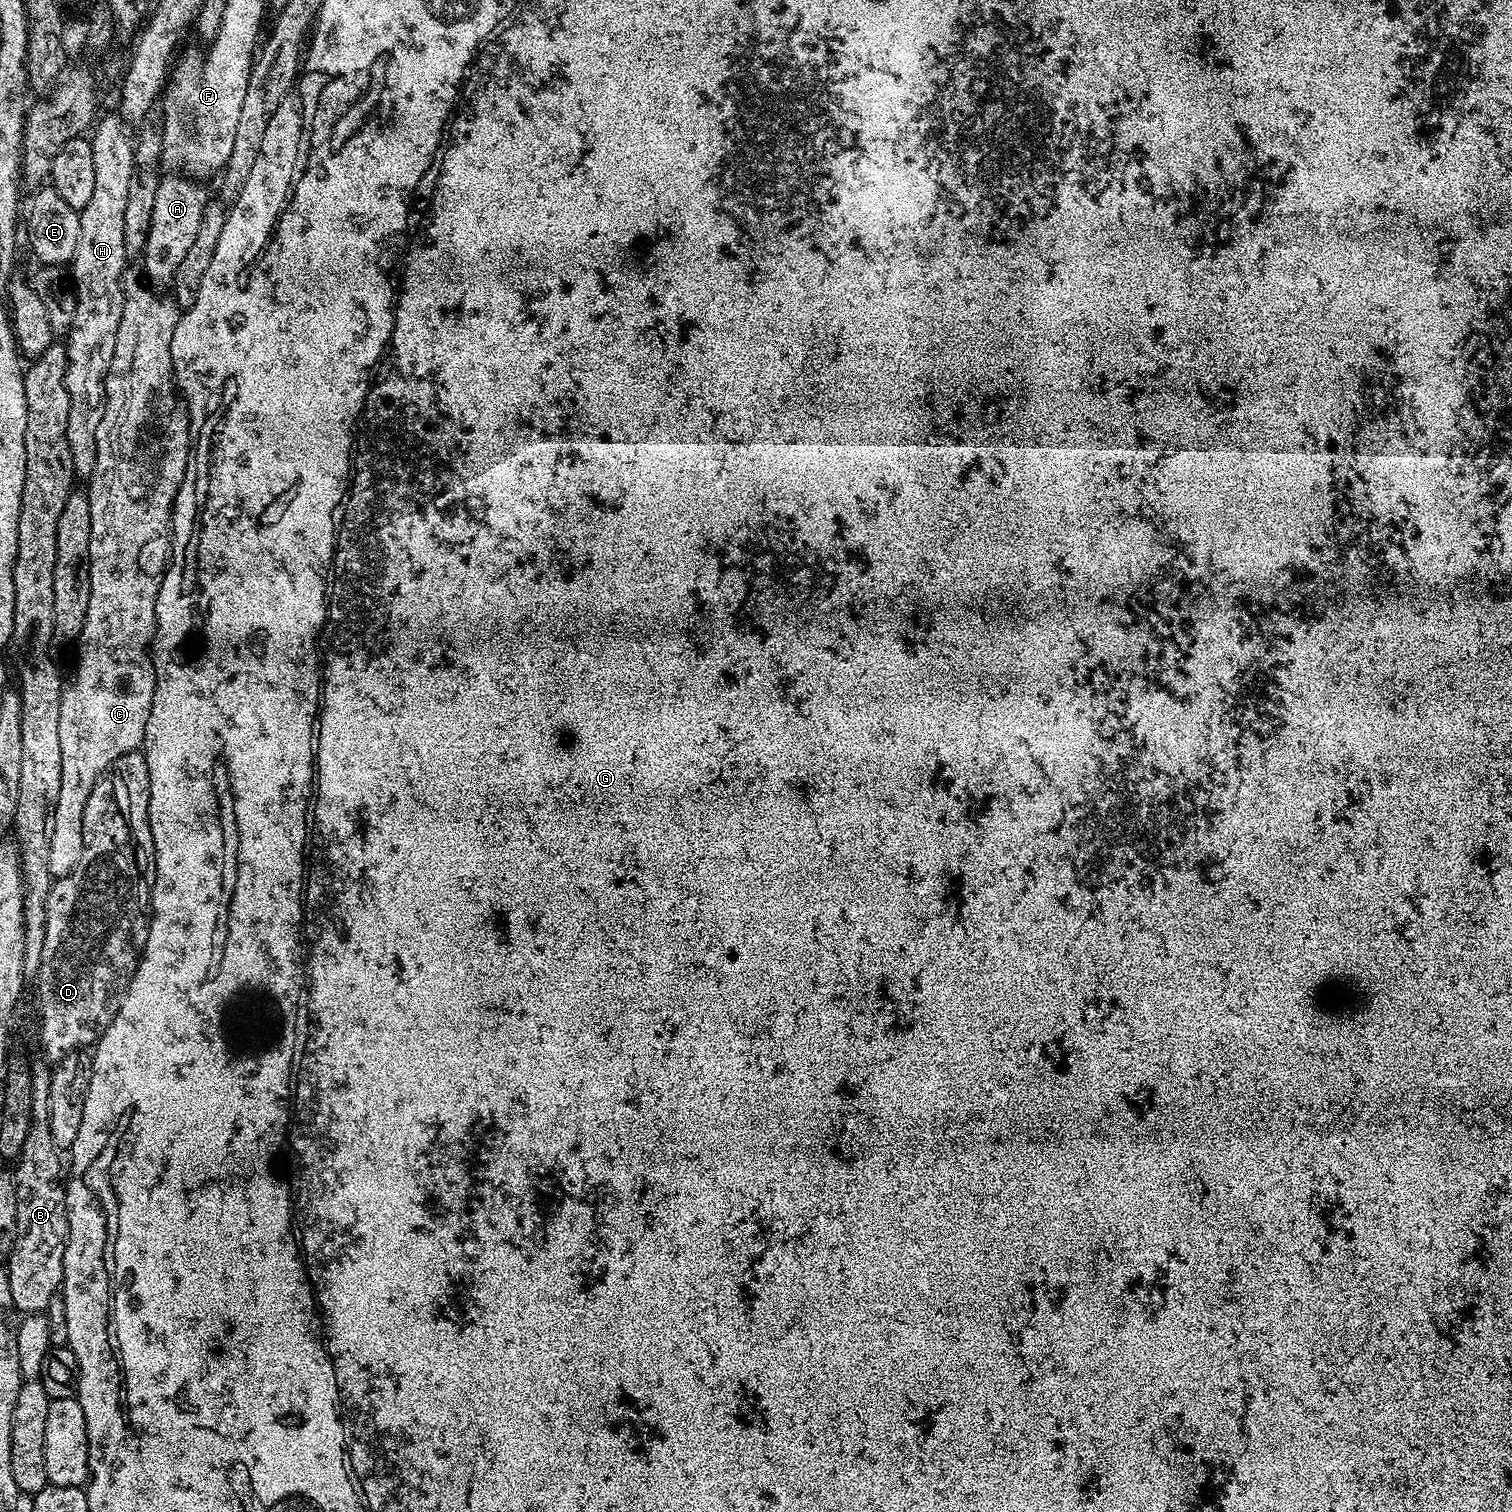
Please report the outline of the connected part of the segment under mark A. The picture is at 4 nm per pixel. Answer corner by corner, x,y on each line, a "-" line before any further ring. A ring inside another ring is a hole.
184,174
172,175
176,176
165,175
158,186
154,214
150,218
150,234
142,253
143,275
147,283
156,290
167,289
175,281
178,266
182,266
182,258
186,258
190,245
198,234
198,226
202,226
204,207
210,199
210,193
200,185
199,179
189,178

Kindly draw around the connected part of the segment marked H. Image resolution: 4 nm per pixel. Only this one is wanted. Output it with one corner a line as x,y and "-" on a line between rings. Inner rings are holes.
103,116
90,136
95,187
90,202
79,211
78,250
70,265
78,310
74,314
74,326
66,337
66,394
70,394
66,442
70,442
70,458
74,458
74,470
80,478
91,477
96,468
98,425
102,423
106,381
114,358
114,342
118,342
118,325
122,323
124,267
130,264
126,254
126,193
134,174
134,136
128,133
130,125
123,116

